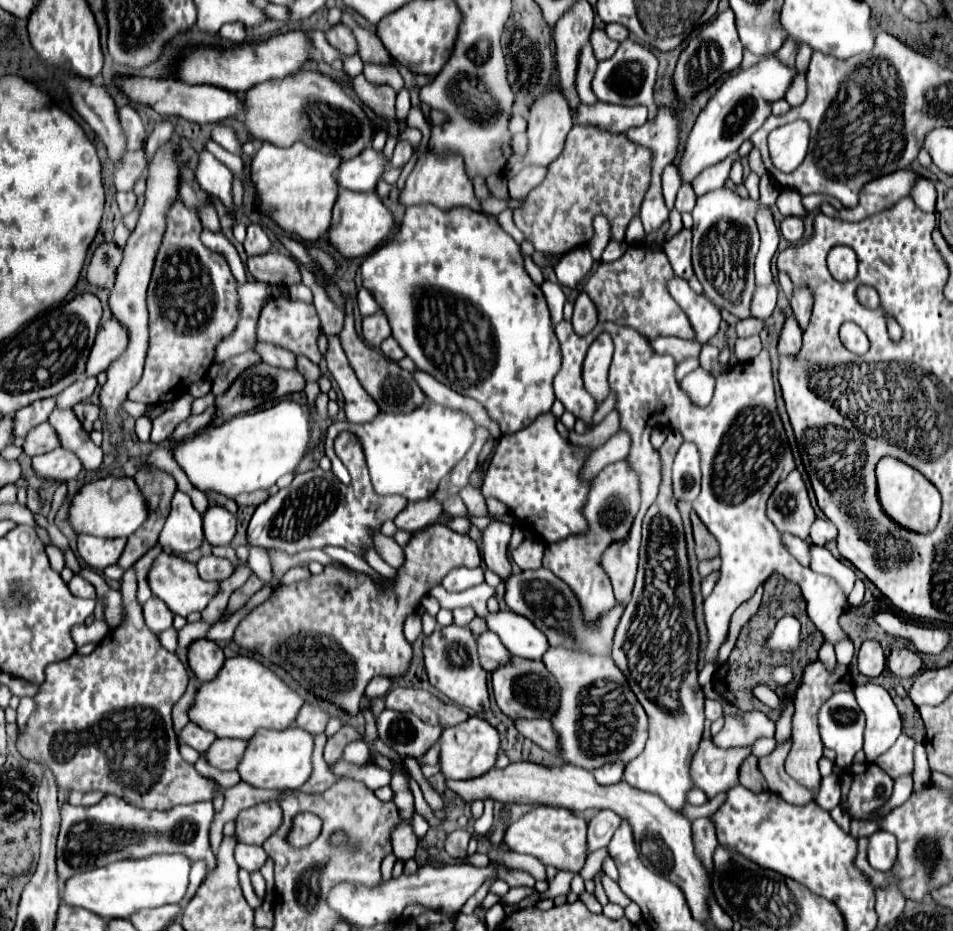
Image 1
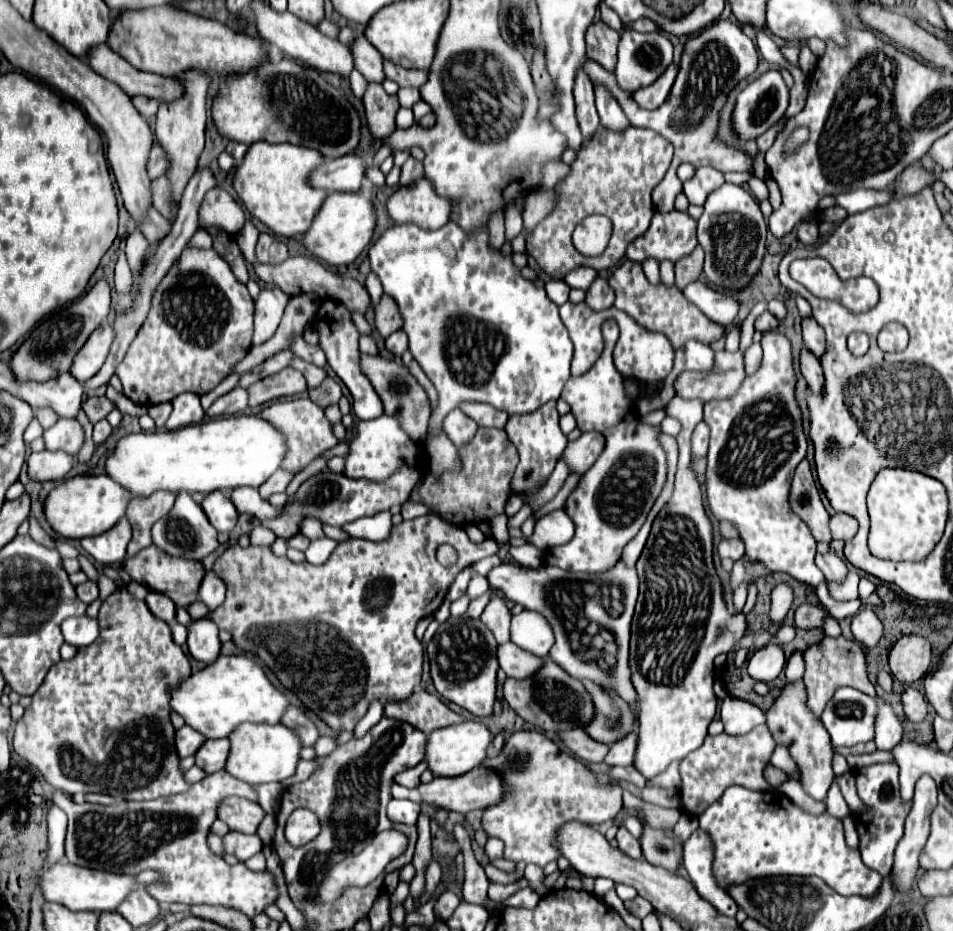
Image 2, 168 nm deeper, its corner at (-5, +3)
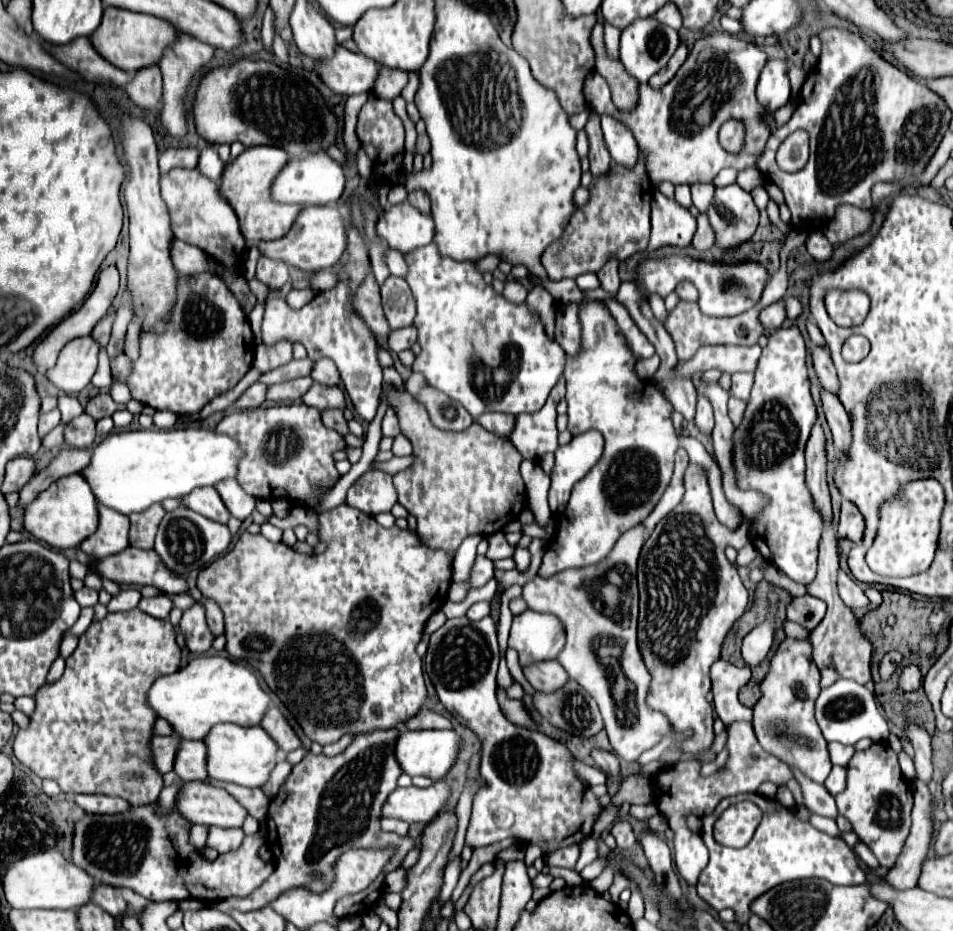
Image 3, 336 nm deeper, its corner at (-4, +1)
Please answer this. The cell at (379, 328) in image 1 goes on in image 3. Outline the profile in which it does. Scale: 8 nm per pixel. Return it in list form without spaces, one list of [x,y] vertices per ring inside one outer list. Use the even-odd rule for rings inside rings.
[[[389,277],[381,285],[381,297],[383,297],[383,309],[385,317],[391,325],[391,329],[401,329],[413,325],[415,319],[415,299],[405,279],[401,277]]]

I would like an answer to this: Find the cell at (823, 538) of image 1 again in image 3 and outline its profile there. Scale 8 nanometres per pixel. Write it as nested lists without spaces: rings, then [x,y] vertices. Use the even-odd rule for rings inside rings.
[[[843,501],[841,521],[839,521],[839,537],[859,543],[863,539],[863,531],[865,531],[865,519],[863,519],[861,511],[857,509],[855,503]]]

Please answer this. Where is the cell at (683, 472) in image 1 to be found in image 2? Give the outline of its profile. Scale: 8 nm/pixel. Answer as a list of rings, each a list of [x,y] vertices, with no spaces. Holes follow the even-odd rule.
[[[698,423],[692,433],[692,461],[704,461],[708,453],[708,429],[706,423]]]

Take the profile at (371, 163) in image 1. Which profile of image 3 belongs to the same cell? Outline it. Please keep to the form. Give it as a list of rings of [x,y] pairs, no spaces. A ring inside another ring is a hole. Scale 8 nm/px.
[[[317,151],[301,159],[289,159],[285,163],[285,167],[277,173],[277,177],[271,183],[271,199],[277,203],[295,203],[301,207],[329,205],[341,199],[343,189],[345,189],[343,167],[337,161],[333,161],[327,153]]]

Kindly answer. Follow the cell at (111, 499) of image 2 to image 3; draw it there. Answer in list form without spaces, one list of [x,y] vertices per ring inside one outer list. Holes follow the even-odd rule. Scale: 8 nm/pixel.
[[[79,475],[61,477],[49,489],[41,491],[29,505],[23,507],[23,529],[35,539],[45,541],[53,549],[77,547],[85,537],[89,537],[99,523],[97,499],[91,493],[89,483]]]

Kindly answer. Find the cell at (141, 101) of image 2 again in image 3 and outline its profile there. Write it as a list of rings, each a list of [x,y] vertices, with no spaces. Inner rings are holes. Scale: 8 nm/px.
[[[149,65],[139,69],[127,83],[127,95],[143,109],[155,109],[161,103],[163,85],[159,65]]]

